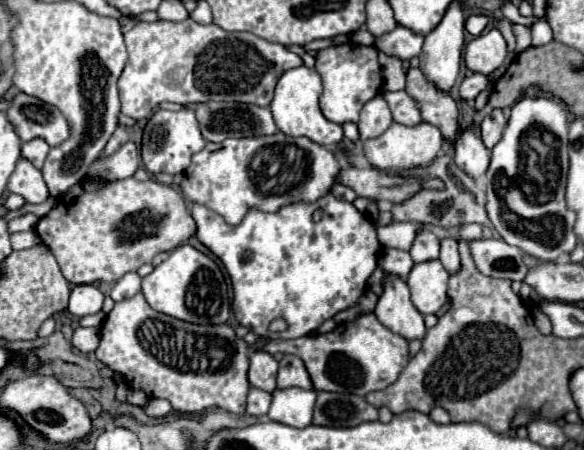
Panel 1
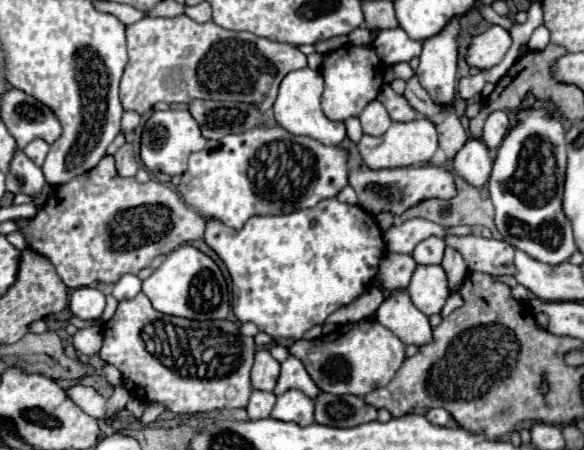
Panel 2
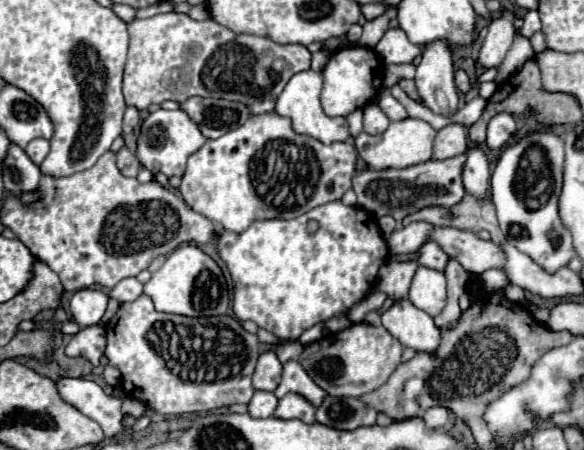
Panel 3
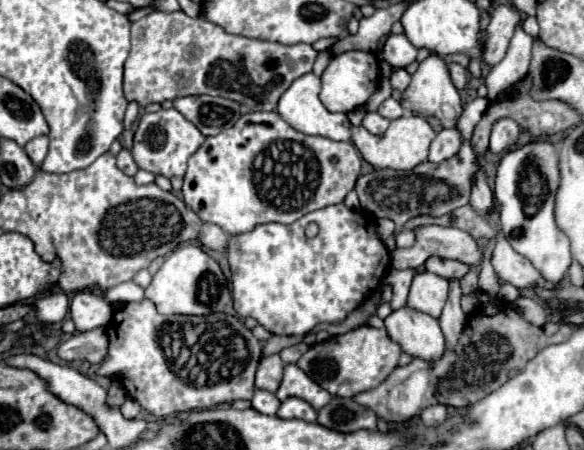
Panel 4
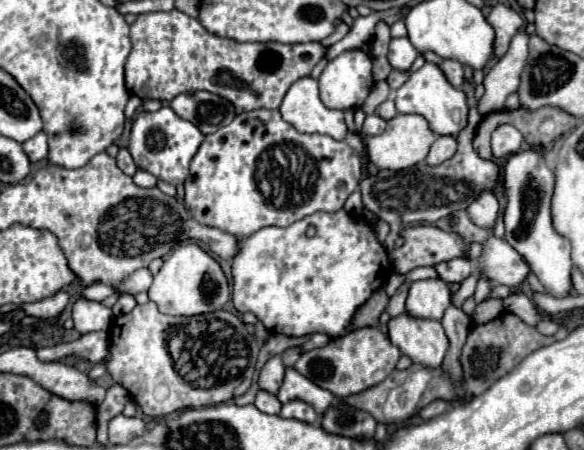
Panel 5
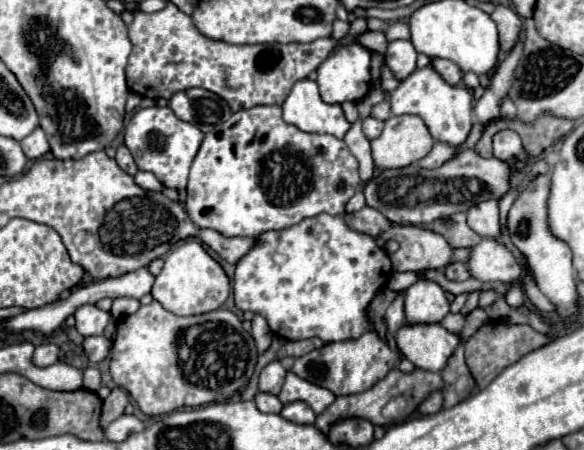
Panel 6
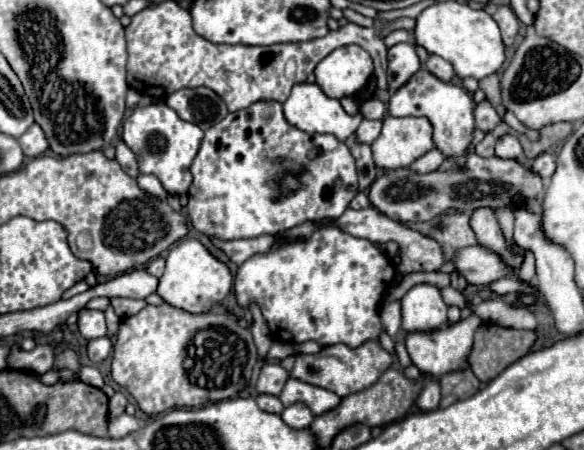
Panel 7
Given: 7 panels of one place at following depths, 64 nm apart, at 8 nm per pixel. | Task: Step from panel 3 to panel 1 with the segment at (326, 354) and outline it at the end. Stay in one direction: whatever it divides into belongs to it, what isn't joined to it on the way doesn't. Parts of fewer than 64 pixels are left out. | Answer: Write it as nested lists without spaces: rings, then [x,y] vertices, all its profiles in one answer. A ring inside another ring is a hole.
[[[374,312],[360,314],[356,320],[318,336],[302,336],[296,340],[266,340],[258,350],[276,354],[296,354],[302,358],[316,390],[352,392],[366,396],[372,390],[384,390],[394,384],[410,360],[408,340],[382,326]]]

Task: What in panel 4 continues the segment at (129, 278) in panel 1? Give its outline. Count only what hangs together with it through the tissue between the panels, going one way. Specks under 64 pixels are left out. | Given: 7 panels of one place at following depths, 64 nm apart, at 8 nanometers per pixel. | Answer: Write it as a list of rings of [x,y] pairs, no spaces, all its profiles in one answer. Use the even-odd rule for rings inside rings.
[[[128,280],[122,282],[106,292],[106,300],[112,302],[140,302],[144,298],[144,288],[140,288],[136,282]]]

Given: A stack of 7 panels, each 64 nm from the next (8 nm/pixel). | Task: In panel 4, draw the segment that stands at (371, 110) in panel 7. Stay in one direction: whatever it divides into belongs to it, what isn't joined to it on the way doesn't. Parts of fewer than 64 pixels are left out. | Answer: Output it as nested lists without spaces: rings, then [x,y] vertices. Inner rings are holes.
[[[386,98],[386,100],[380,104],[378,112],[380,112],[384,118],[388,118],[388,120],[396,120],[396,118],[404,116],[404,110],[402,110],[400,102],[396,102],[394,98]]]

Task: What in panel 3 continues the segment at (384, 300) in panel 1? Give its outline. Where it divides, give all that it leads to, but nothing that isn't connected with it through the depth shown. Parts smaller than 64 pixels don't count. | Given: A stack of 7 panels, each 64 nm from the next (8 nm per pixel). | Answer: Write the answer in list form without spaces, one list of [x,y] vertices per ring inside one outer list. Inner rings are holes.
[[[408,298],[404,300],[394,300],[394,304],[382,312],[382,326],[394,336],[400,340],[402,346],[408,346],[408,348],[414,348],[416,352],[434,352],[440,344],[440,330],[434,326],[434,320],[432,316],[428,316],[426,312],[418,310]]]

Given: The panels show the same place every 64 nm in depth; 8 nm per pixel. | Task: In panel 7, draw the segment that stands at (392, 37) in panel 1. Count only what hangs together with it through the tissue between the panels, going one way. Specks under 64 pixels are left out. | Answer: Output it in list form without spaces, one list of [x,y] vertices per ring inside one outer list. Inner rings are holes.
[[[400,42],[392,48],[388,48],[388,82],[390,82],[390,92],[398,90],[402,84],[408,82],[408,78],[418,72],[420,60],[416,56],[414,44]]]

